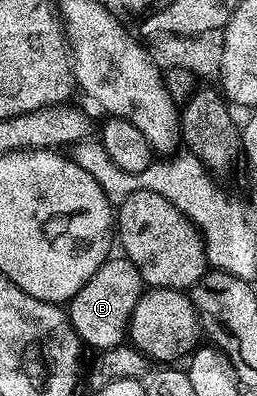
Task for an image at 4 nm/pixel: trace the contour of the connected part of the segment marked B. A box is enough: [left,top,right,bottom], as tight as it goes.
[67,257,146,352]

